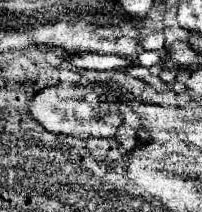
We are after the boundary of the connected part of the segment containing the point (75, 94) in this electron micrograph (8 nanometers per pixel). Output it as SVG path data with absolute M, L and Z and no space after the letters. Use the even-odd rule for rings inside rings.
M111 81L97 85L97 87L81 87L81 85L69 85L61 83L37 91L27 99L27 111L33 121L49 129L57 135L71 135L79 139L89 137L113 137L117 133L117 127L121 125L121 111L119 111L121 91L119 83ZM111 105L111 113L109 113Z

